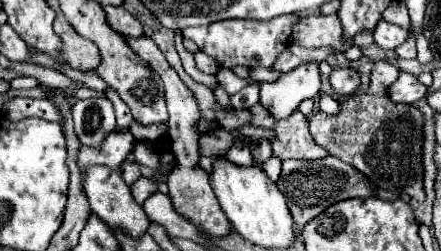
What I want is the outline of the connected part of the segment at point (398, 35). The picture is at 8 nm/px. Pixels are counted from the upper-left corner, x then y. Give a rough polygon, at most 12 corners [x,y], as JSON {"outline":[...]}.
{"outline":[[380,21],[374,41],[382,49],[396,49],[408,37],[408,29]]}

